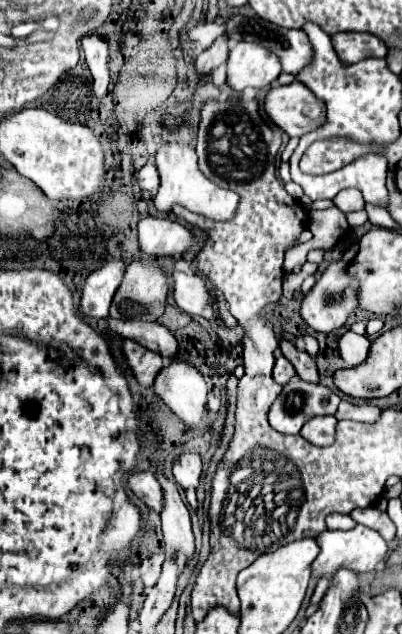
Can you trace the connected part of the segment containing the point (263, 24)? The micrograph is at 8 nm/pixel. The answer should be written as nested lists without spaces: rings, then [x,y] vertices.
[[[232,16],[226,22],[226,32],[234,40],[248,40],[266,46],[280,58],[282,70],[288,74],[298,74],[314,58],[314,48],[302,30],[282,28],[258,16]]]

